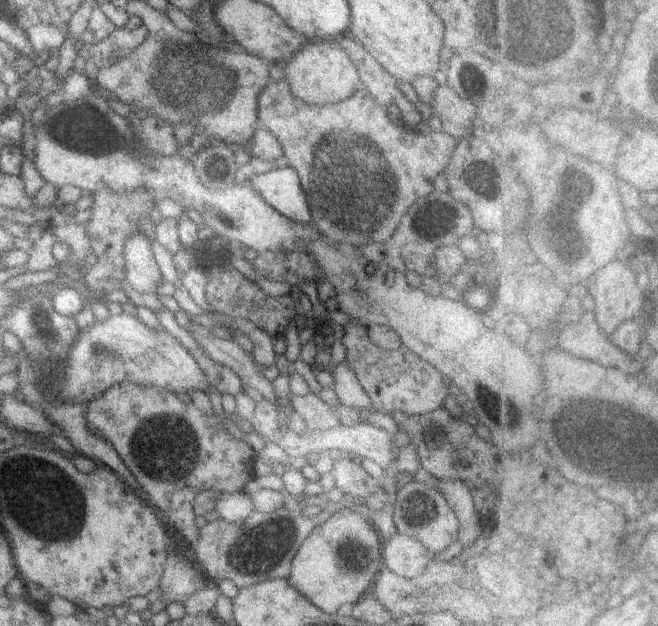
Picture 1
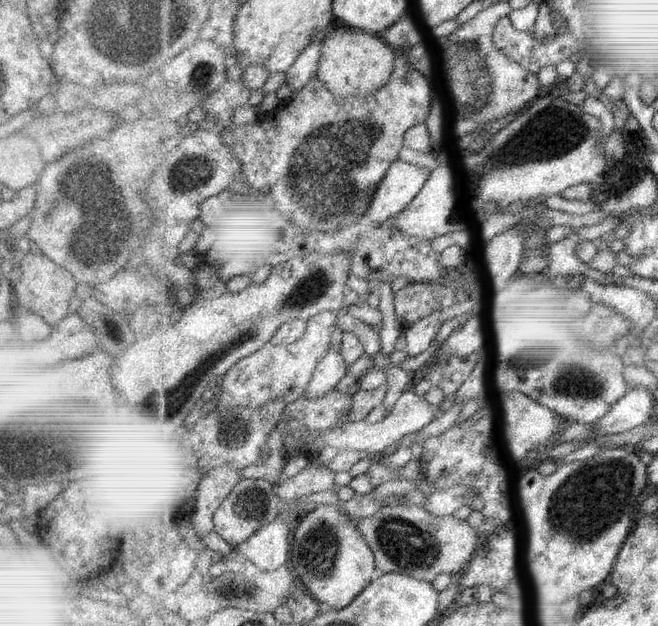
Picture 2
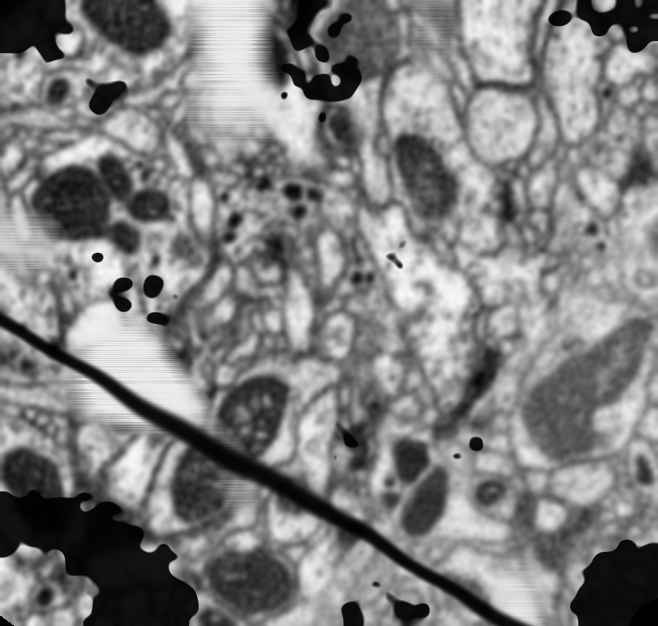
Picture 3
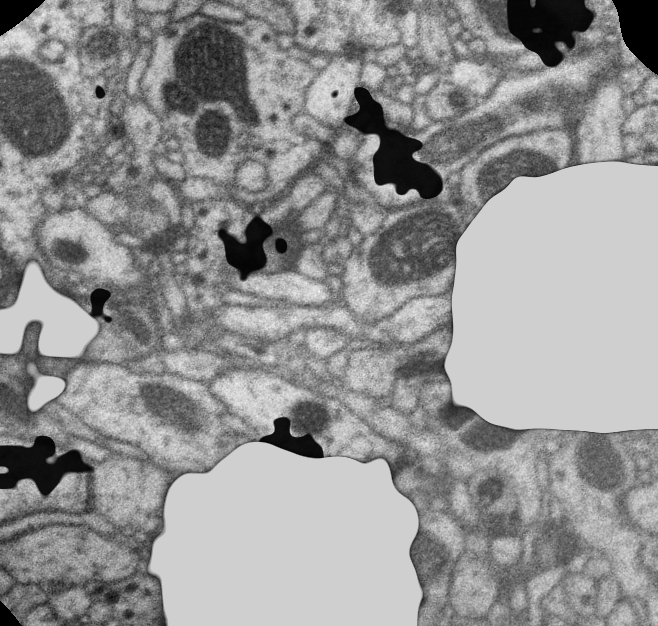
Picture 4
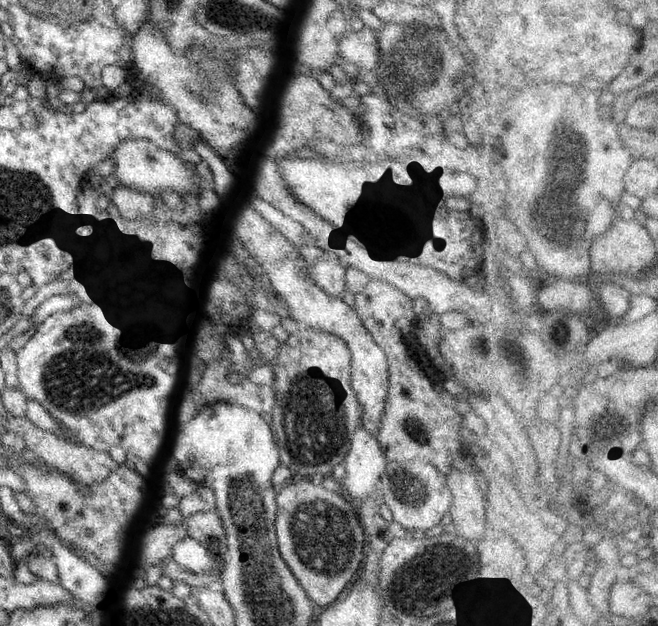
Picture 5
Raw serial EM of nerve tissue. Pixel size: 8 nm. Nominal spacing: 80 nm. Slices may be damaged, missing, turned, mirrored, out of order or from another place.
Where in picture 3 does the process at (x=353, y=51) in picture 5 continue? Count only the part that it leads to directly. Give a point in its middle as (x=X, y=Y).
(x=540, y=184)

